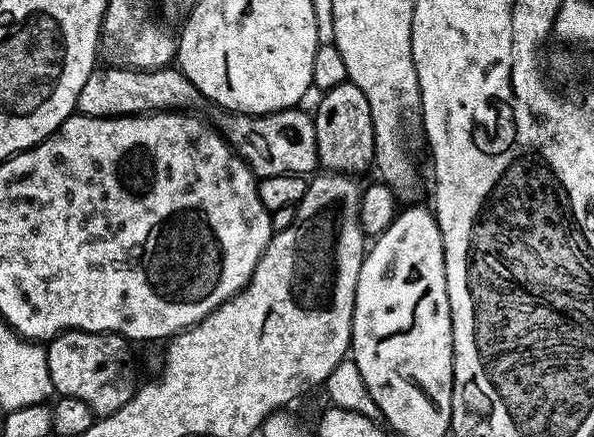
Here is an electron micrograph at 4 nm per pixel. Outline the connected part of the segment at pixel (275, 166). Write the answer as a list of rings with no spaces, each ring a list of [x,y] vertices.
[[[290,109],[287,111],[276,111],[270,115],[238,115],[236,113],[221,113],[215,119],[215,126],[226,139],[230,147],[245,160],[245,163],[253,170],[258,180],[280,175],[302,175],[308,176],[318,170],[317,142],[315,141],[315,125],[312,114],[307,110]]]

